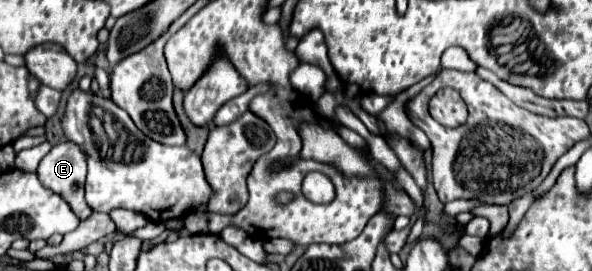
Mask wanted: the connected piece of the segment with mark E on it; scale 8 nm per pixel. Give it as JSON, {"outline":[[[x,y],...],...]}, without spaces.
{"outline":[[[62,141],[54,145],[40,161],[36,175],[46,189],[62,195],[80,219],[88,219],[94,213],[84,199],[86,159],[74,143]]]}

